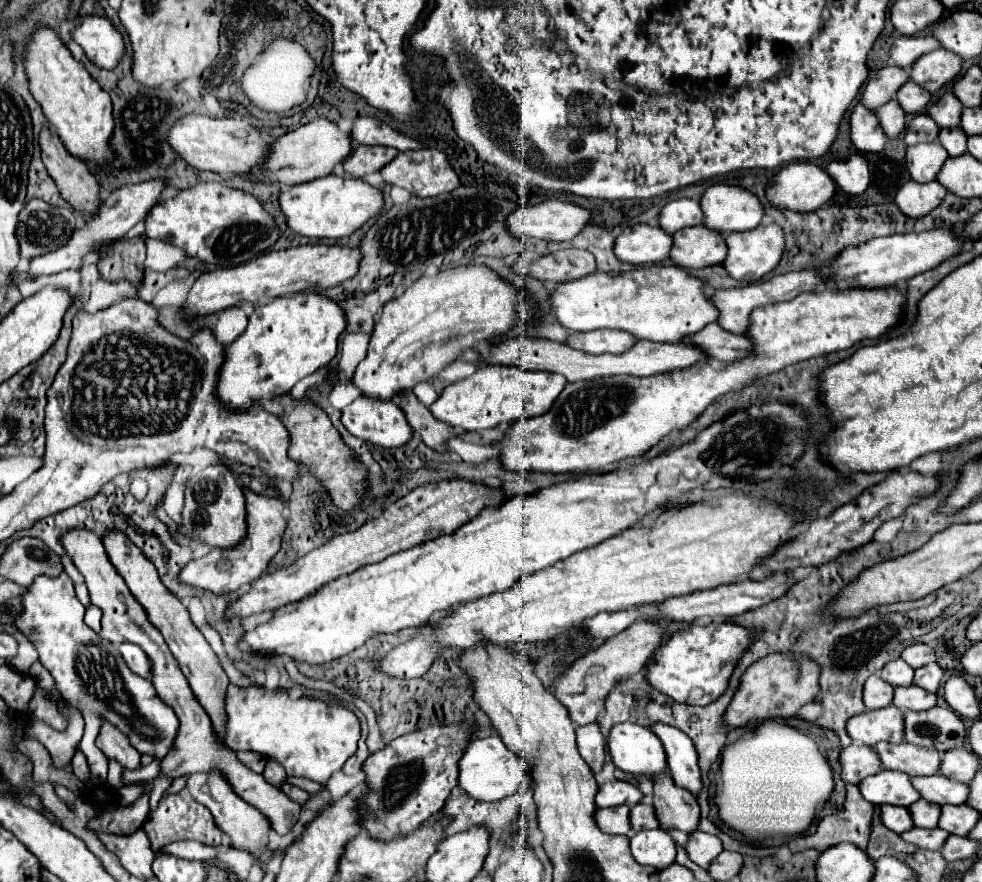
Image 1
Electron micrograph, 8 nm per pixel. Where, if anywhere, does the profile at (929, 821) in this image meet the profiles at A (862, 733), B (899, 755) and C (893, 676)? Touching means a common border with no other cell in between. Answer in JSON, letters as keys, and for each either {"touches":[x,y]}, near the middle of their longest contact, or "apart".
{"A":"apart","B":"apart","C":"apart"}

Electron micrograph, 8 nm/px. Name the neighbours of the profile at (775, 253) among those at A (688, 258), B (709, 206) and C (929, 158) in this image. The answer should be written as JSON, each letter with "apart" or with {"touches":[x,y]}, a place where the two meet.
{"A":{"touches":[727,249]},"B":{"touches":[744,230]},"C":"apart"}

